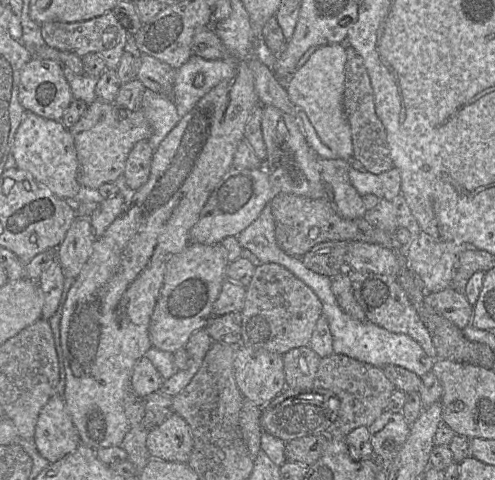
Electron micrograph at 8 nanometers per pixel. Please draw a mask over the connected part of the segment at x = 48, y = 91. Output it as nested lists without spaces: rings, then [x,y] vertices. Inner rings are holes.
[[[33,57],[20,74],[18,99],[26,112],[61,121],[74,99],[62,64]]]

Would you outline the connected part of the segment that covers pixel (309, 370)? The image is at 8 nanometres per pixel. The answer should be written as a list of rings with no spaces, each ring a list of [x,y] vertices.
[[[300,346],[282,355],[286,388],[308,389],[314,386],[320,357],[309,347]]]

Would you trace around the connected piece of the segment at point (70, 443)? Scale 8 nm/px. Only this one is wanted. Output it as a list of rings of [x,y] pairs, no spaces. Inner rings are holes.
[[[53,396],[41,410],[34,441],[39,454],[51,464],[75,452],[81,444],[62,396]]]

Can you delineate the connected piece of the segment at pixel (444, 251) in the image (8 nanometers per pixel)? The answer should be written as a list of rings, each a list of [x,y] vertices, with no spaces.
[[[421,231],[407,246],[407,260],[425,291],[439,292],[451,285],[455,263],[466,249],[474,248],[436,241]]]

